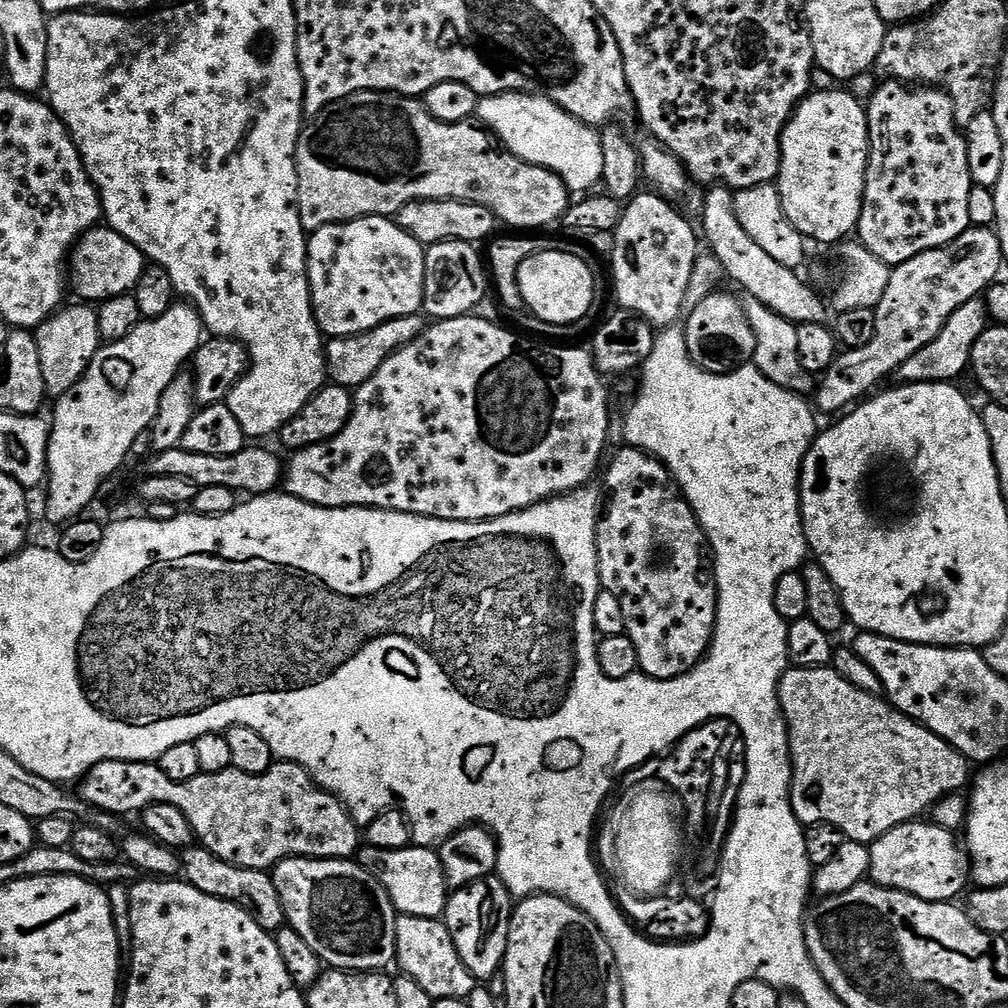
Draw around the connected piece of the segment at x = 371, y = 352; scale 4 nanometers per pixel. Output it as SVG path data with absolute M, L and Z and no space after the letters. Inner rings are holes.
M415 312L402 318L390 318L390 322L382 322L382 326L374 326L374 330L366 330L357 336L337 336L329 339L324 349L324 360L328 363L327 379L343 388L360 388L370 382L374 374L378 374L378 366L382 366L386 358L417 340L429 324L427 315Z

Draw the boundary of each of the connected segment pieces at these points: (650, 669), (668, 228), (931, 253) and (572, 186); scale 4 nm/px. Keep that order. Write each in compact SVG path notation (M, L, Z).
M621 447L621 452L609 459L606 464L608 477L605 478L603 487L606 489L606 503L596 521L596 549L598 550L598 570L600 571L600 586L603 591L614 594L618 598L618 603L622 606L622 618L626 618L624 631L634 642L634 650L638 650L639 671L646 676L653 676L656 680L672 680L676 676L686 674L694 665L699 664L708 655L712 646L712 629L716 626L716 607L718 598L716 597L716 573L713 561L710 559L710 549L704 532L700 524L696 521L688 501L684 499L680 488L676 485L672 475L668 473L668 468L661 460L656 460L643 452L641 448Z
M641 190L632 197L631 200L627 201L626 207L624 208L624 213L620 219L620 224L616 228L614 233L614 239L616 241L612 244L612 280L616 283L616 300L621 304L623 311L628 314L635 314L639 319L648 321L649 324L655 326L657 329L667 328L669 326L675 325L676 320L681 319L682 313L684 312L684 299L688 293L688 287L690 282L697 275L696 273L696 236L698 240L698 232L692 229L692 224L688 220L683 220L678 213L672 208L673 205L669 203L665 197L657 194L652 190Z
M969 227L954 242L926 250L910 258L910 262L895 265L882 294L882 302L878 302L875 309L874 339L866 342L866 346L837 355L835 362L822 373L815 385L815 407L821 413L840 414L875 393L883 385L880 383L895 374L906 358L914 358L922 346L938 338L950 314L954 314L958 306L977 299L997 283L999 276L996 275L1003 264L1006 264L1006 257L1002 254L1000 237L995 231L992 228Z
M503 92L481 96L476 102L475 119L504 143L519 160L548 168L568 187L569 193L588 194L604 179L600 132L566 114L562 106L531 92Z

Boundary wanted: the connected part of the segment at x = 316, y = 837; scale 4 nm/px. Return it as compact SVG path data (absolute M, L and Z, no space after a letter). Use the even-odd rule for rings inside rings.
M107 760L98 762L79 781L78 795L85 804L103 812L112 812L121 818L127 812L143 813L152 804L178 806L190 822L192 835L206 849L222 862L242 866L250 870L271 870L278 862L291 856L313 856L315 860L343 860L352 858L362 847L361 829L348 814L343 802L312 780L312 775L297 764L273 763L262 774L246 774L231 767L213 776L203 774L186 782L174 782L162 774L159 763L142 760Z

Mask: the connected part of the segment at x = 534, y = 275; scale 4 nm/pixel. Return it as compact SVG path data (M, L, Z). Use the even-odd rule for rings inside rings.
M539 252L516 272L520 287L519 299L544 324L576 324L592 308L596 300L596 280L592 268L580 254Z

